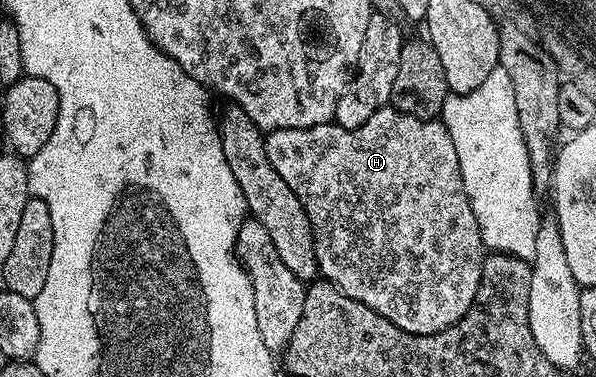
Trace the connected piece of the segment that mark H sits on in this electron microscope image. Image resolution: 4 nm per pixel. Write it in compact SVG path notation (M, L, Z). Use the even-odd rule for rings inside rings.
M388 106L388 107L385 107L385 108L382 108L382 109L381 109L381 110L377 110L377 111L376 111L376 112L375 112L375 117L374 117L374 118L373 118L373 119L371 119L371 120L370 120L370 121L369 121L369 122L361 122L361 126L357 126L357 127L356 127L356 128L343 128L343 127L341 127L341 125L340 125L340 124L336 124L336 123L334 123L334 122L328 122L328 123L325 123L325 124L318 124L318 125L317 125L317 126L313 126L313 127L312 127L312 128L272 128L272 129L270 129L270 131L268 131L268 132L267 132L267 133L266 133L266 136L265 136L265 137L266 137L266 148L267 148L267 154L268 154L268 158L269 158L269 162L271 162L271 163L272 163L272 166L273 166L273 169L274 169L274 170L277 170L277 172L278 172L278 174L281 174L281 176L282 176L282 177L283 177L283 179L284 179L284 180L285 180L285 182L287 182L287 183L288 183L288 184L289 184L289 187L290 187L290 189L291 189L291 190L293 190L293 193L294 193L294 194L295 194L295 195L296 195L296 196L297 196L297 198L299 198L299 199L300 199L300 202L301 202L301 206L303 206L303 207L304 207L304 210L305 210L305 212L306 212L306 213L307 213L307 214L308 214L308 218L309 218L309 222L310 222L310 223L311 223L311 224L312 224L312 232L313 232L313 234L314 234L314 235L315 235L315 252L316 252L316 262L317 262L317 263L318 263L318 264L319 264L319 270L318 270L318 275L319 275L319 276L320 276L320 277L322 277L322 279L324 279L324 280L327 280L327 281L328 281L328 282L330 282L330 283L331 283L331 284L333 284L333 285L335 285L335 287L336 287L336 288L339 288L339 289L341 289L341 291L343 291L343 292L344 292L344 293L345 293L345 294L346 294L346 296L348 296L348 297L349 297L349 298L353 298L353 299L354 299L354 300L356 300L356 301L357 301L357 302L361 302L361 303L362 303L362 304L364 304L364 305L365 305L365 306L369 306L369 310L377 310L377 314L381 314L381 318L389 318L389 322L393 322L393 326L397 326L397 327L398 327L398 328L400 328L400 329L401 329L401 330L405 330L405 331L406 331L406 332L408 332L408 333L409 333L409 334L417 334L417 335L418 335L418 336L421 336L421 335L423 335L423 333L424 333L424 331L426 331L426 332L428 332L428 333L429 333L429 334L437 334L437 333L438 333L438 332L440 332L440 331L441 331L441 330L445 330L445 329L446 329L446 328L448 328L448 327L449 327L449 326L453 326L453 325L454 325L454 324L455 324L455 322L456 322L456 317L461 317L461 316L464 316L464 314L466 314L466 313L467 313L467 308L468 308L468 307L469 307L469 306L473 306L473 298L474 298L474 297L475 297L475 295L476 295L476 294L477 294L477 290L478 290L478 289L479 289L479 286L478 286L478 284L479 284L479 283L480 283L480 282L481 282L481 270L482 270L482 269L483 269L483 257L484 257L484 255L485 255L485 249L484 249L484 246L483 246L483 239L482 239L482 238L481 238L481 230L480 230L480 229L479 229L479 227L478 227L478 226L477 226L477 218L476 218L476 217L475 217L475 215L474 215L474 214L473 214L473 206L469 206L469 198L468 198L468 197L467 197L467 195L466 195L466 194L465 194L465 186L464 186L464 185L463 185L463 179L462 179L462 178L461 178L461 162L457 162L457 161L456 161L456 160L455 160L455 159L456 159L456 158L457 158L457 146L453 146L453 138L449 138L449 130L448 130L448 129L447 129L447 128L446 128L446 126L445 126L445 125L443 125L443 121L442 121L442 119L439 119L439 118L436 118L436 119L434 119L434 120L422 120L422 119L421 119L421 118L413 118L413 114L405 114L405 113L404 113L404 112L402 112L402 111L401 111L401 110L397 110L397 109L396 109L396 108L394 108L394 107L393 107L393 106ZM399 296L415 296L415 300L416 300L416 302L417 302L417 303L419 303L419 304L427 304L427 303L428 303L428 304L427 304L427 325L423 325L423 308L422 308L422 306L421 306L421 305L419 305L419 304L399 304ZM442 300L444 300L444 302L445 302L445 303L447 303L447 308L448 308L448 310L449 310L449 311L451 311L451 312L455 312L455 313L454 313L454 315L455 315L455 316L456 316L456 317L455 317L455 316L454 316L454 315L452 315L452 316L450 316L450 314L449 314L449 313L447 313L447 312L446 312L446 310L445 310L445 309L443 309L443 304L442 304Z

